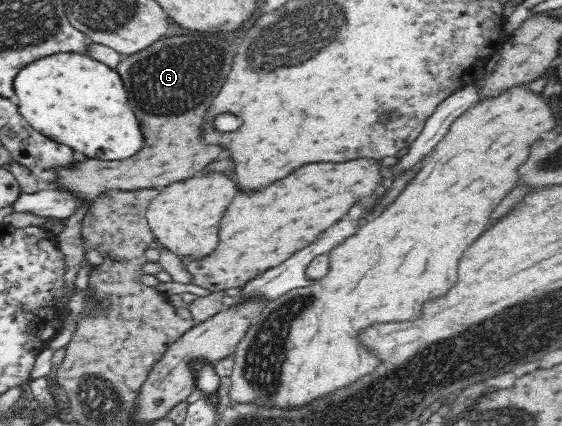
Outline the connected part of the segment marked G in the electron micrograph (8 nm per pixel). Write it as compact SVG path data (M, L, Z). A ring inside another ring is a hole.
M195 31L191 35L163 36L147 49L125 57L115 67L123 79L133 111L141 121L141 131L145 133L147 145L141 155L133 157L133 161L105 163L89 159L87 163L77 163L75 169L57 169L60 173L57 187L72 191L83 198L83 207L67 219L65 231L54 238L56 248L64 257L63 291L54 299L58 312L67 309L77 273L85 259L87 246L80 231L83 216L87 213L87 204L108 189L127 191L162 188L176 181L198 176L225 149L221 145L203 142L201 135L205 125L205 113L223 83L227 81L235 55L235 47L221 33Z

